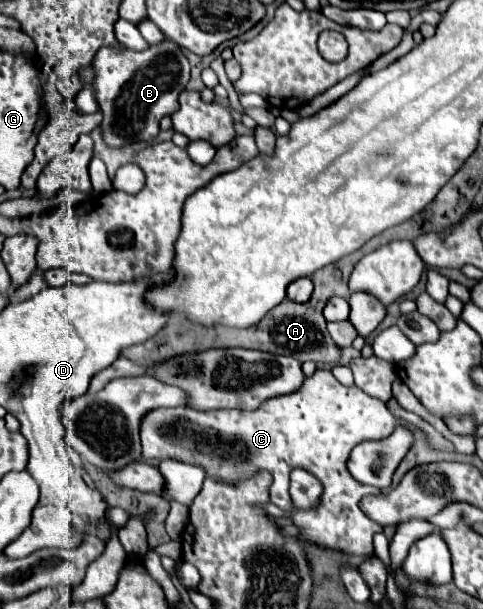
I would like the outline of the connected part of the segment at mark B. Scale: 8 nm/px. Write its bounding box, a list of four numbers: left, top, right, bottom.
[91,41,189,147]

